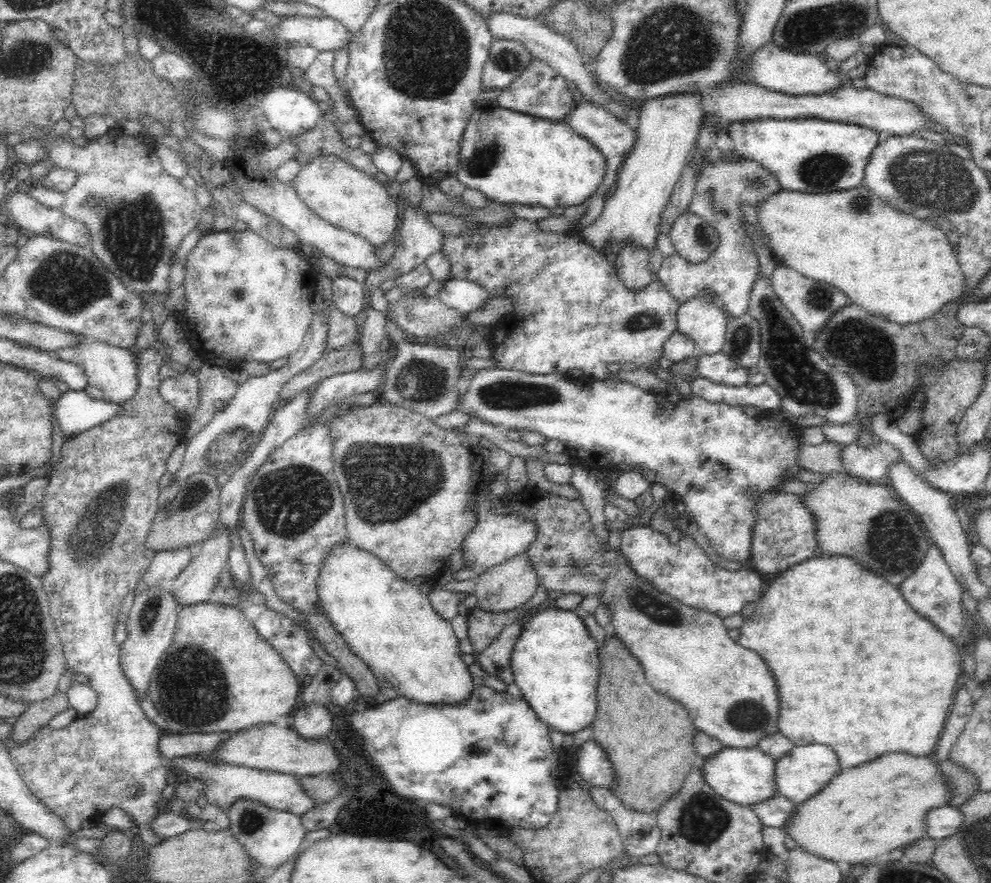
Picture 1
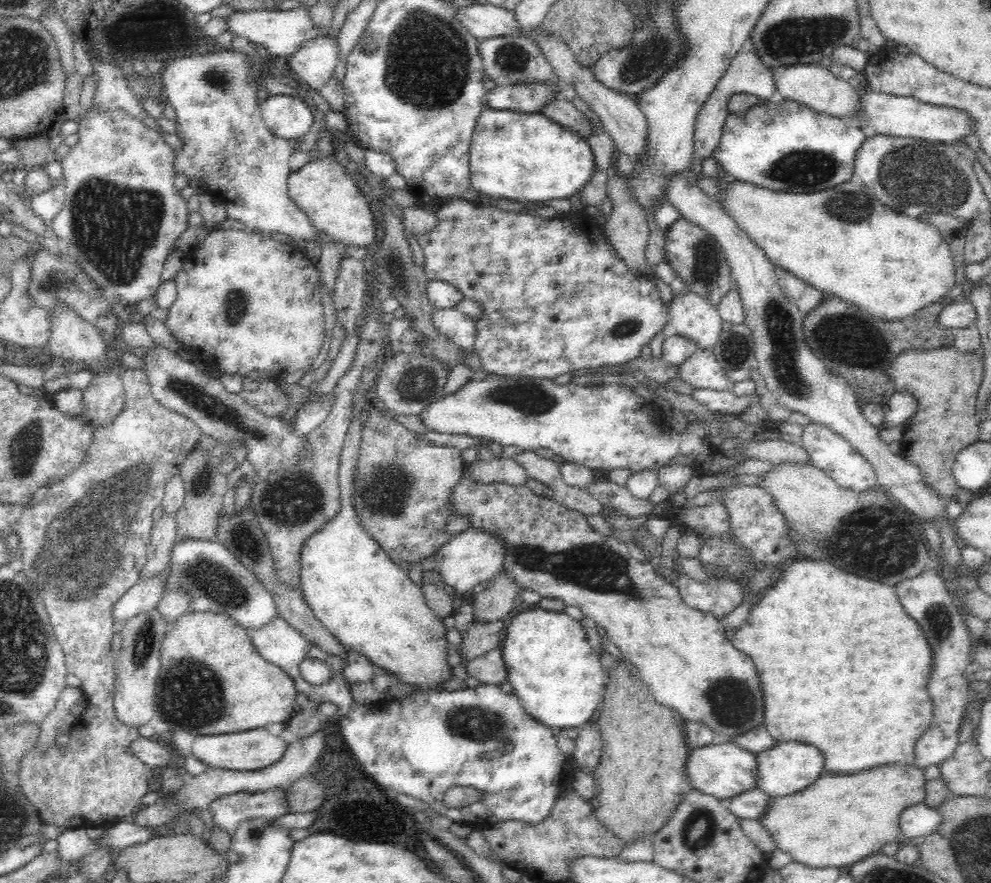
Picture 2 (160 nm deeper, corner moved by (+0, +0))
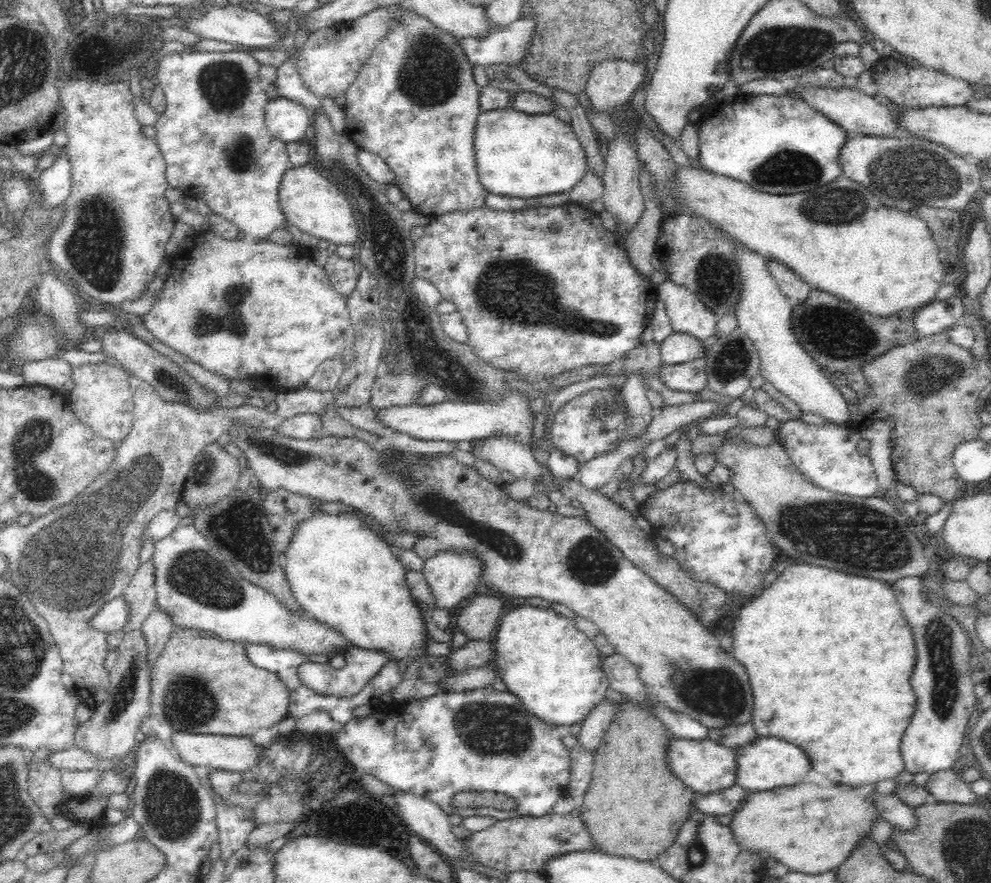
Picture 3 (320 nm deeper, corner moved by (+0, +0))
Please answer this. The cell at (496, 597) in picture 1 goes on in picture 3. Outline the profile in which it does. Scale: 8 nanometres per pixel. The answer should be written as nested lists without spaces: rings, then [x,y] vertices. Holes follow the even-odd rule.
[[[481,594],[472,598],[459,613],[457,630],[460,630],[468,640],[488,640],[494,637],[494,632],[505,611],[501,596]]]

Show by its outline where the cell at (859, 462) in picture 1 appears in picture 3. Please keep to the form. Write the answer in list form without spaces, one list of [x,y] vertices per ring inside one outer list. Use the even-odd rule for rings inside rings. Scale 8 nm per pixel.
[[[787,419],[780,421],[775,430],[775,442],[785,449],[791,464],[798,468],[798,471],[814,485],[819,488],[846,496],[856,498],[874,497],[879,494],[877,475],[870,461],[870,458],[858,452],[858,441],[861,440],[861,434],[854,429],[837,424],[827,424],[824,426],[814,426],[802,423],[800,419]]]

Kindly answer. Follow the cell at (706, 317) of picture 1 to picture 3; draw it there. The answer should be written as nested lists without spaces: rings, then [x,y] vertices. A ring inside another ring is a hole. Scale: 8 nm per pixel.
[[[670,280],[657,287],[657,300],[664,303],[674,332],[686,333],[701,340],[703,345],[714,339],[717,316],[686,287]]]

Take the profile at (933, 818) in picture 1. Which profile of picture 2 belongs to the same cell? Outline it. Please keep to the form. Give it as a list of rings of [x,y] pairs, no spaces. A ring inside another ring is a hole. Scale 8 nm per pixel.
[[[926,803],[913,804],[901,812],[898,824],[901,825],[902,835],[908,838],[928,836],[940,824],[940,813]]]

